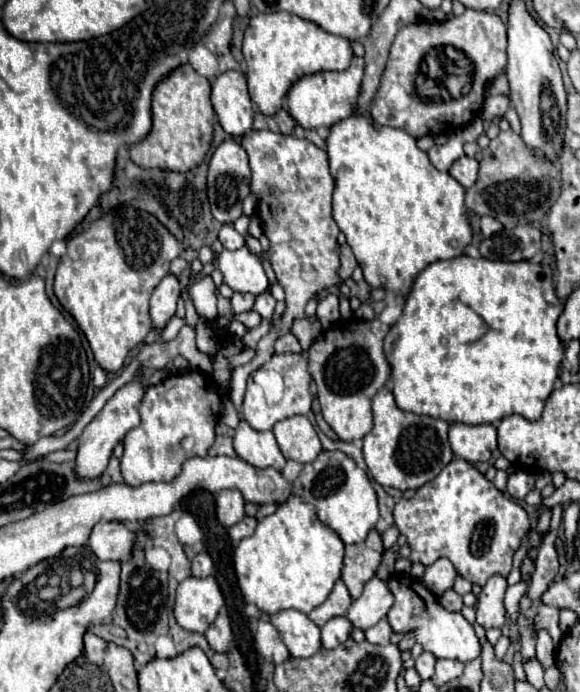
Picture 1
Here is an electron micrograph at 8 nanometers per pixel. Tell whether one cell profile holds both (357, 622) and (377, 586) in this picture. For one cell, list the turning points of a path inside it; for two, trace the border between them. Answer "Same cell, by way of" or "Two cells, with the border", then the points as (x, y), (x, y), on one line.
Same cell, by way of (373, 606)

